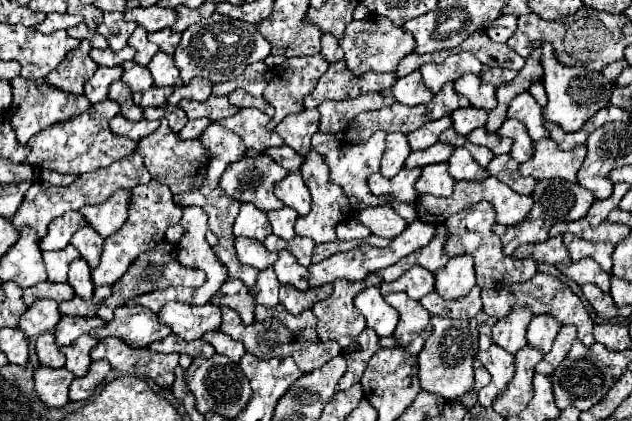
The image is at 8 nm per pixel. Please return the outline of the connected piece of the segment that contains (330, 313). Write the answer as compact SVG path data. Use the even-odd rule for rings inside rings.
M370 274L358 282L336 280L334 292L312 308L318 318L318 338L322 341L336 340L342 348L346 348L352 338L364 330L364 316L354 308L354 296L368 286L378 286L380 282L382 278L378 274Z

